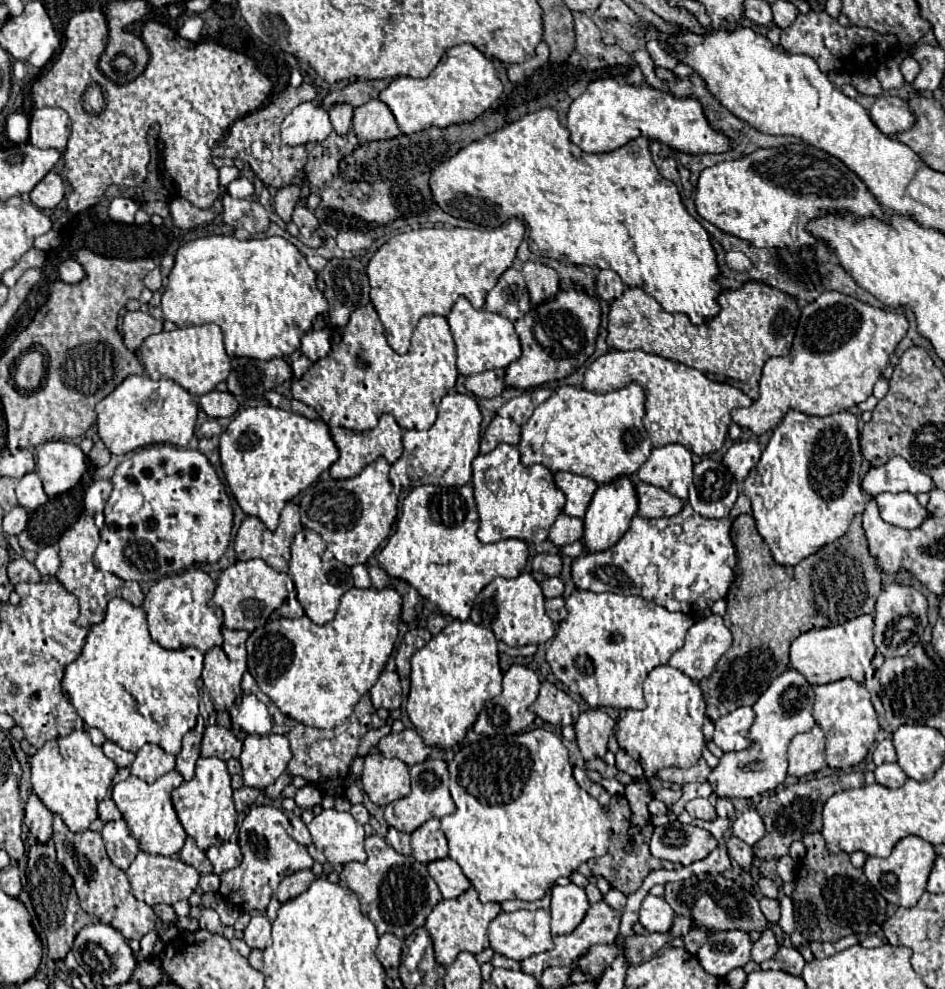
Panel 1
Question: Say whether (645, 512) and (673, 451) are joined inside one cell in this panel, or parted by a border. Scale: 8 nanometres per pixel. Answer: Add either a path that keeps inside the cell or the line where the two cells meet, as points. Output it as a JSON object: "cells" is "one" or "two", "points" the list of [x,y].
{"cells":"two","points":[[636,480],[663,488],[666,492],[670,492],[670,494],[686,502]]}

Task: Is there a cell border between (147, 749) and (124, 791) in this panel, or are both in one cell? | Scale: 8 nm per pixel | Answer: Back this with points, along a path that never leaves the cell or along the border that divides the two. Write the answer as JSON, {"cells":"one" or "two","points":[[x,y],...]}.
{"cells":"two","points":[[132,775],[138,776],[138,778],[145,780],[148,784],[153,784],[160,776],[175,769]]}

